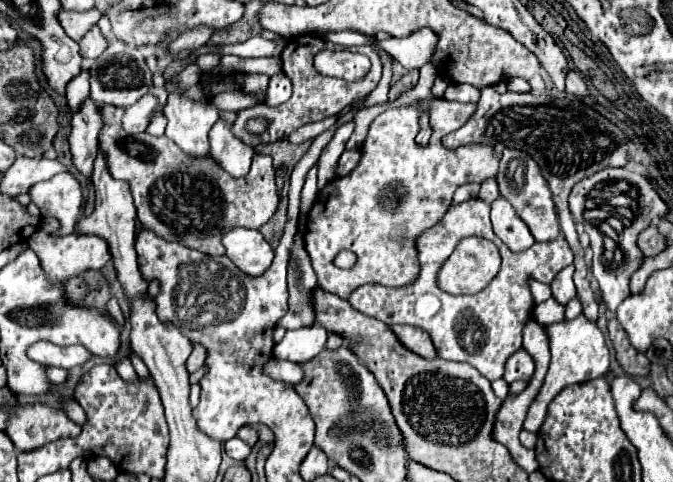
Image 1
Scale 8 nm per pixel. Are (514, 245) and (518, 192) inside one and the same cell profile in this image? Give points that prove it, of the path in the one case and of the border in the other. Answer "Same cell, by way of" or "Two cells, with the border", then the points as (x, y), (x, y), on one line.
Two cells, with the border (501, 195), (506, 200), (509, 200), (510, 204), (514, 205), (515, 211), (518, 211), (520, 218), (524, 220), (532, 236), (537, 241)

